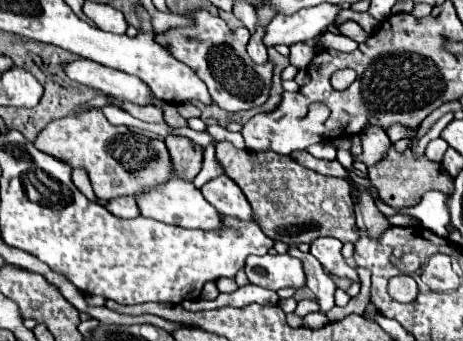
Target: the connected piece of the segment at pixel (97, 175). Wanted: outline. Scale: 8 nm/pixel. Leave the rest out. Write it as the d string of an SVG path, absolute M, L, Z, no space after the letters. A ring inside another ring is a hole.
M100 109L52 121L38 133L34 145L48 155L68 161L74 169L84 167L100 201L110 201L120 195L136 195L174 177L172 159L162 139L148 139L132 133L128 127L110 125Z

